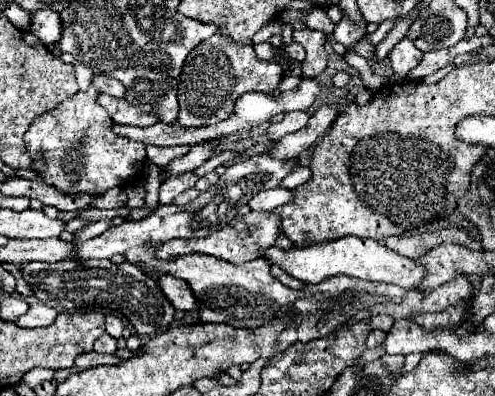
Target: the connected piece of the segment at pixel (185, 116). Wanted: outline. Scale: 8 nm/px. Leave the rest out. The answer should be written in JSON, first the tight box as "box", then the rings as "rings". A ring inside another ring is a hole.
{"box":[178,35,284,127],"rings":[[[214,35],[190,51],[178,79],[178,123],[182,127],[216,125],[234,109],[236,99],[246,91],[274,93],[284,77],[284,69],[276,61],[262,61],[256,57],[252,45],[240,45],[226,35]]]}

